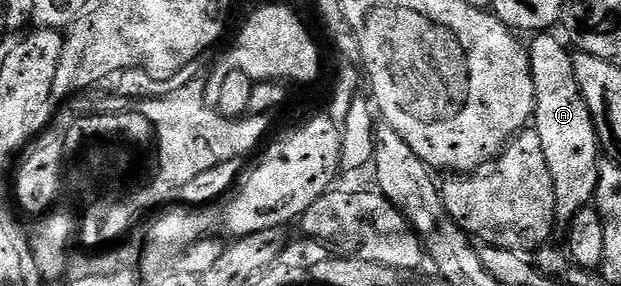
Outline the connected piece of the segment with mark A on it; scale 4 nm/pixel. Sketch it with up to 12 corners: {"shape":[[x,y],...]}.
{"shape":[[533,36],[554,233],[593,204],[602,150],[569,46]]}

